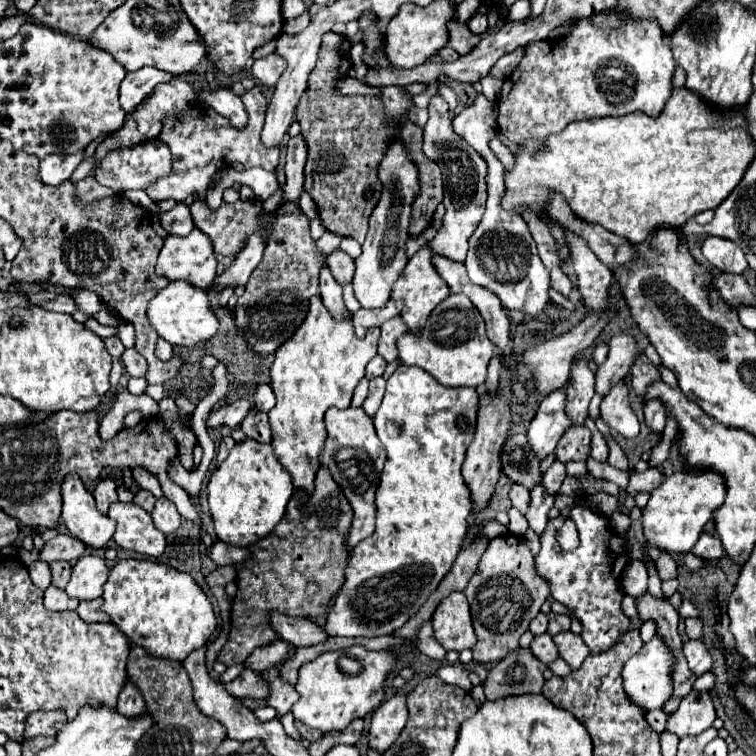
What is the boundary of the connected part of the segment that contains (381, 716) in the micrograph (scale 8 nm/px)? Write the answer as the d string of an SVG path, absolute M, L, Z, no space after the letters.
M394 694L390 700L380 704L372 716L370 724L370 748L384 754L398 738L402 728L406 726L408 708L406 708L406 694Z

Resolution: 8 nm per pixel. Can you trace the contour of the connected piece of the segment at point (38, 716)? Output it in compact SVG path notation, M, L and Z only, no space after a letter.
M62 710L30 714L26 718L26 730L24 730L22 742L36 736L56 736L56 728L54 728L56 722L66 722L66 714Z

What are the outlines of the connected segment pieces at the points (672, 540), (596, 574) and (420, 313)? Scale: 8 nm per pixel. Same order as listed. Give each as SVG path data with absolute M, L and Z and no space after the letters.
M676 472L674 476L664 478L664 482L650 492L648 504L642 508L642 530L648 548L658 548L668 554L688 554L690 548L698 542L704 524L712 518L714 510L724 502L726 486L716 472Z
M574 506L568 518L576 524L580 534L580 546L572 552L554 552L554 534L564 524L566 516L558 516L548 520L546 530L540 534L540 552L534 558L536 572L550 584L550 596L564 604L576 620L582 622L582 640L590 648L590 652L606 652L618 638L628 630L630 620L624 616L620 602L622 594L618 588L620 574L628 564L626 546L614 532L608 530L608 518L598 512L592 512L584 506Z
M430 248L418 250L418 252L408 260L408 264L406 264L404 272L400 274L398 282L394 284L394 290L392 290L392 296L390 296L392 300L402 300L402 302L404 302L402 320L404 320L404 324L408 326L408 330L410 330L412 334L420 334L420 330L422 330L422 326L426 324L430 312L432 312L444 298L448 298L448 294L450 294L446 282L444 282L444 280L438 276L438 272L434 270L430 258L432 258L432 250L430 250Z

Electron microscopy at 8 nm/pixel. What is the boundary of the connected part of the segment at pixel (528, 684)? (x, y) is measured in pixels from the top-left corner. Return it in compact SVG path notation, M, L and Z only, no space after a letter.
M520 650L518 654L508 654L492 670L484 684L488 700L498 700L506 696L540 694L544 686L542 672L546 664L530 654L530 650Z

